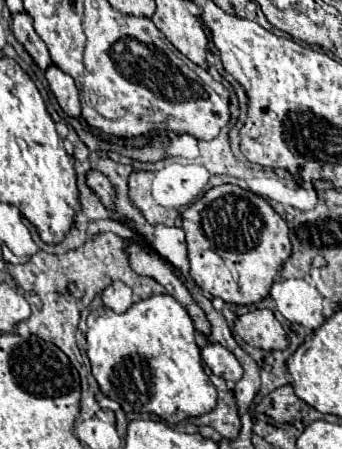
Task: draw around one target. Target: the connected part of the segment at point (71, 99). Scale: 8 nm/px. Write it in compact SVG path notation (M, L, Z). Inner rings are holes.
M52 65L46 71L46 79L48 79L48 85L50 85L58 105L62 107L62 111L66 115L78 119L80 117L80 93L78 93L72 77L68 77L66 73L60 73L60 69L56 69L56 65Z

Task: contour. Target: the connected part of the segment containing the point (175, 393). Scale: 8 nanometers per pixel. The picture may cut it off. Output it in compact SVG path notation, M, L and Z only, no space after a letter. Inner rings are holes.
M166 293L140 299L124 313L114 313L108 307L94 309L88 315L86 353L92 363L92 375L96 377L100 391L112 401L120 403L124 413L156 413L168 423L180 423L184 419L212 411L216 405L216 389L204 373L194 333L194 323L188 311L172 295Z

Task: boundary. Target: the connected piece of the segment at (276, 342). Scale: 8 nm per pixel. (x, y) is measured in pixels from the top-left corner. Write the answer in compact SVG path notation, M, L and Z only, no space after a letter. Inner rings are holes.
M254 309L238 317L234 331L248 345L264 351L276 351L288 347L288 333L284 331L284 327L270 309Z

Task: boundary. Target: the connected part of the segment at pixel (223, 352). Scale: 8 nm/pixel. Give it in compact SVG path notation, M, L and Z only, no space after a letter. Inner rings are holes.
M210 343L202 349L202 359L204 363L210 367L210 371L218 377L222 377L224 381L236 383L242 379L242 367L236 361L236 357L232 357L232 353L228 353L228 349L224 349L222 345Z

